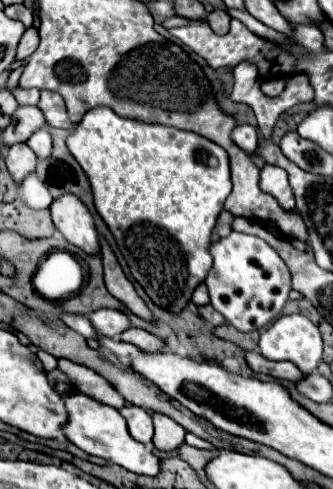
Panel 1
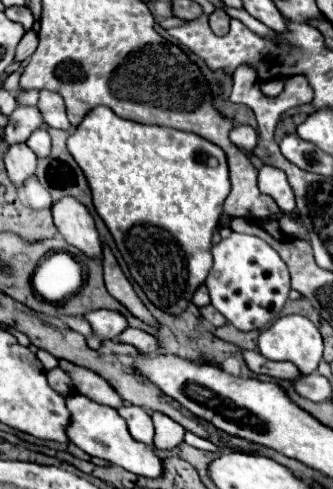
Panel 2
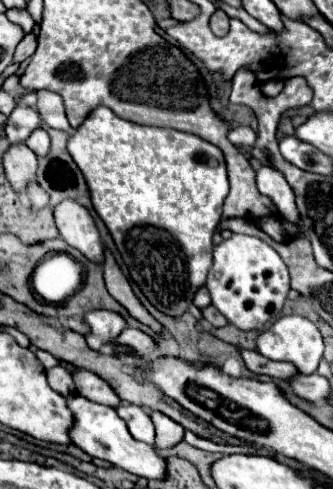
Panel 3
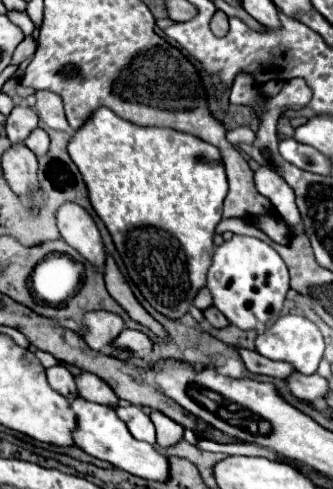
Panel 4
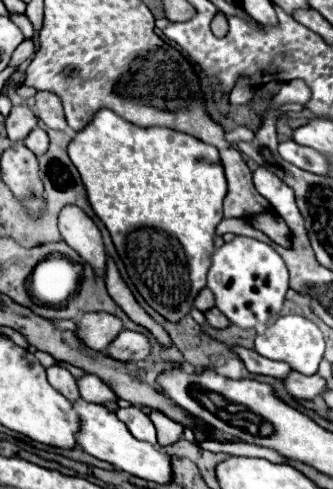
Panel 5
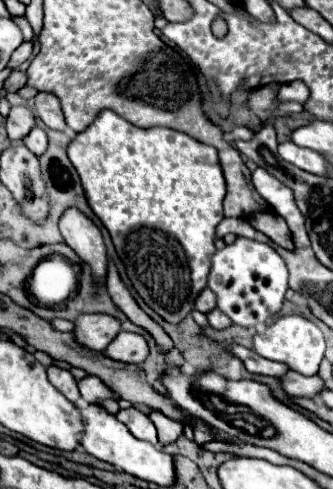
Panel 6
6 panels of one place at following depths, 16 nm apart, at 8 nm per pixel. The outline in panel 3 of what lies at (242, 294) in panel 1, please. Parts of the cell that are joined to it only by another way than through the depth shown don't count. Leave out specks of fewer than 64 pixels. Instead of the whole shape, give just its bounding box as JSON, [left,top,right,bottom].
[206,234,290,330]

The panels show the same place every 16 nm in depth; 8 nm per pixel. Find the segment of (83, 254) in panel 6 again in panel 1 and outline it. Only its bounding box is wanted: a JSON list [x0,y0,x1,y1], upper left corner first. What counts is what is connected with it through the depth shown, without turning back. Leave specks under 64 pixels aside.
[50,196,100,254]

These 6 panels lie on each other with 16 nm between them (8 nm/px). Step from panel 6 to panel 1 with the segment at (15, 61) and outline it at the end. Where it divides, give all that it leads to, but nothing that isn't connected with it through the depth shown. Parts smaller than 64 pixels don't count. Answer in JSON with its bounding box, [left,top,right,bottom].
[16,26,38,60]

